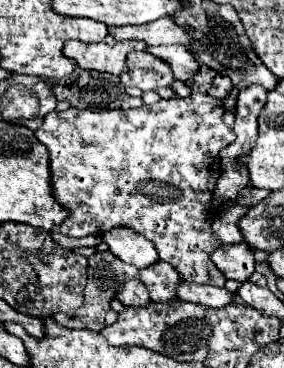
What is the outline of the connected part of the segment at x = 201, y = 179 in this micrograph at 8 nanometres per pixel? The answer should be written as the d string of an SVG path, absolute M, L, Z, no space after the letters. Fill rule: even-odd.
M192 92L186 98L160 100L154 106L136 110L94 112L68 108L64 112L50 112L42 128L36 130L36 138L50 152L54 196L70 210L70 216L52 232L82 238L86 234L104 234L110 228L128 226L148 238L160 258L172 264L182 280L224 286L226 276L210 260L210 254L222 246L212 234L212 222L218 212L212 194L220 178L220 150L234 138L232 130L222 122L222 114L224 108L220 100L202 92Z

